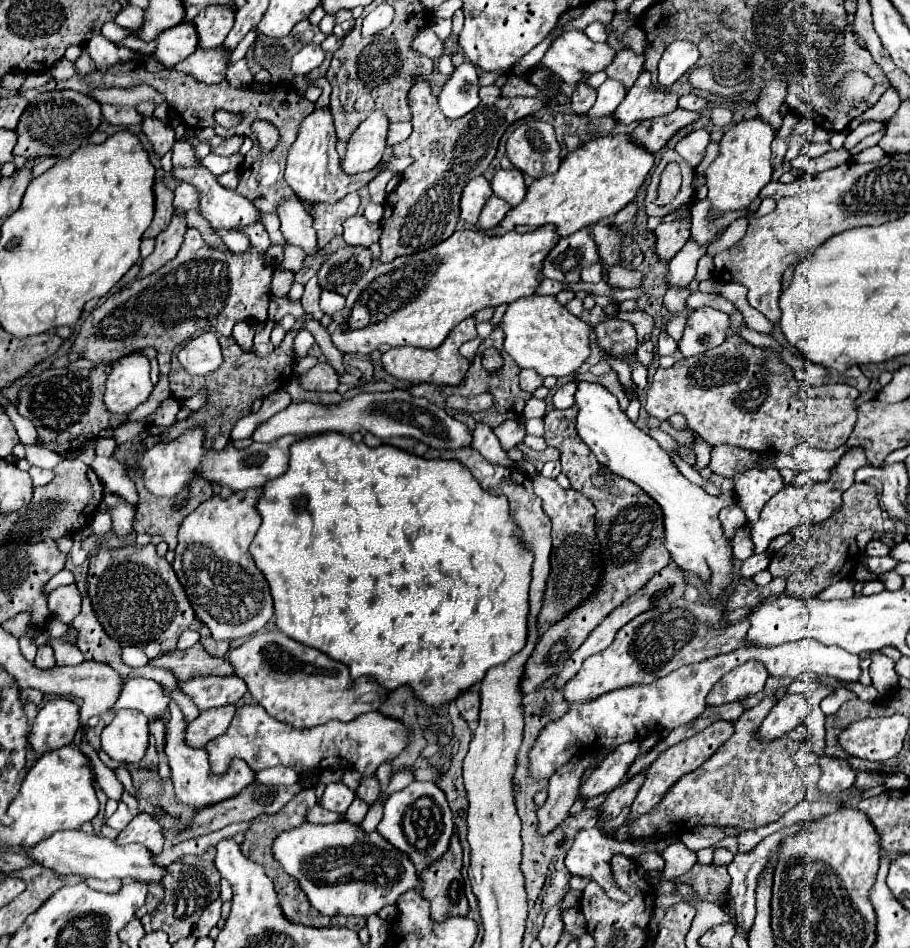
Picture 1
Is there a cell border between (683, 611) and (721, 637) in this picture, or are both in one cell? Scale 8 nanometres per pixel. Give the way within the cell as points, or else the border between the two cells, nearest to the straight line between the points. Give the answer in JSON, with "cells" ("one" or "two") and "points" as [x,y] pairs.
{"cells":"one","points":[[703,628]]}

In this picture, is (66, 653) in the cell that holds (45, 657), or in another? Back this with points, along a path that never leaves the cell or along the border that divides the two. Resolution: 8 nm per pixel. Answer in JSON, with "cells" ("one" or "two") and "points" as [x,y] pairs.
{"cells":"two","points":[[37,648],[39,648],[42,645],[50,645],[53,648],[57,666]]}

